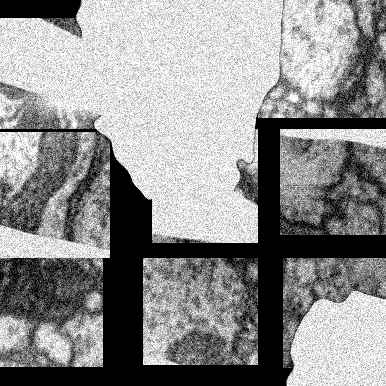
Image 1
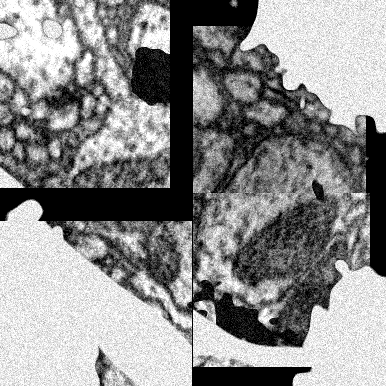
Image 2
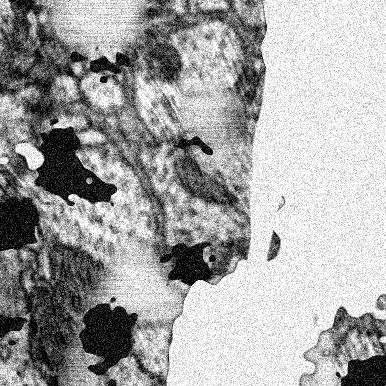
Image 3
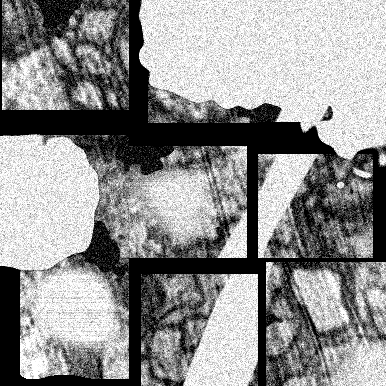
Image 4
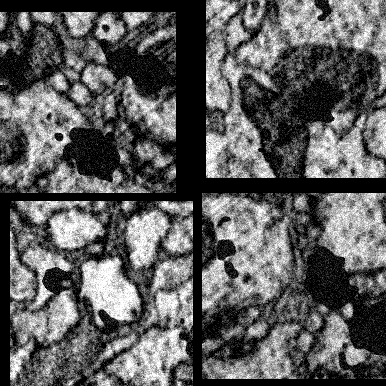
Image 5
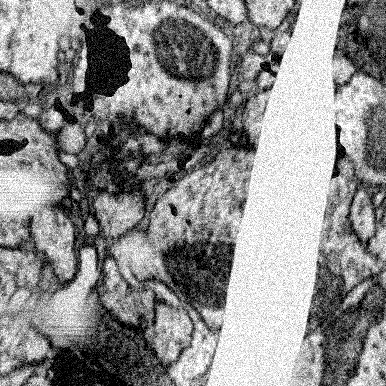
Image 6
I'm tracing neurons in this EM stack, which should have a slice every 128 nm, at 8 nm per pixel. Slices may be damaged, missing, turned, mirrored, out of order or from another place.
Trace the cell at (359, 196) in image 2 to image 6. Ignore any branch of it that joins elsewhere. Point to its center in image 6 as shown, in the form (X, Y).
(361, 214)

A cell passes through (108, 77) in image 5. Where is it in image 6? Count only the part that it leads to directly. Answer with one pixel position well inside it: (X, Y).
(251, 63)

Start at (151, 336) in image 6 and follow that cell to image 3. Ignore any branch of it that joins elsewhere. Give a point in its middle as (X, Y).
(153, 348)

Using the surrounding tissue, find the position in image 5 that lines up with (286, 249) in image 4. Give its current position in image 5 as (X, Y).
(103, 226)

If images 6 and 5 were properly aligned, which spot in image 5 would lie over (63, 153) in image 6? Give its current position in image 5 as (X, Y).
(306, 343)

